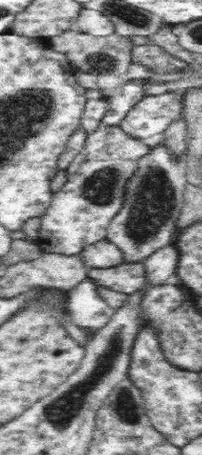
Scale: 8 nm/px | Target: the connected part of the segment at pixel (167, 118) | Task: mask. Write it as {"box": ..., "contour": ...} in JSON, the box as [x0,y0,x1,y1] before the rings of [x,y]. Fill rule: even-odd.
{"box":[120,92,183,140],"contour":[[[167,92],[145,96],[120,122],[120,130],[131,139],[144,140],[164,133],[167,126],[182,115],[183,95]]]}

